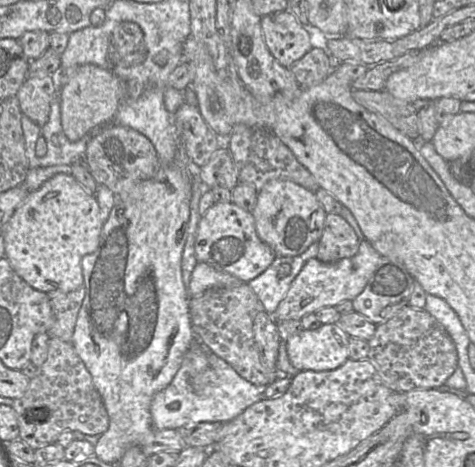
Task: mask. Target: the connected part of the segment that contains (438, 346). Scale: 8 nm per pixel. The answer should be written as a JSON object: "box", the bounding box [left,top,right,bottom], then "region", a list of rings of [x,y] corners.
{"box":[367,308,458,392],"region":[[[402,308],[388,321],[376,326],[368,344],[367,360],[373,364],[383,383],[395,392],[443,387],[458,368],[453,340],[425,309]]]}

